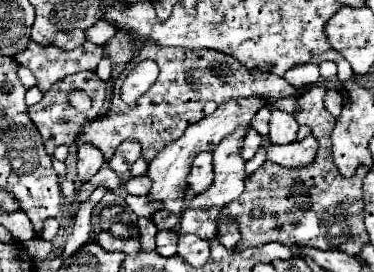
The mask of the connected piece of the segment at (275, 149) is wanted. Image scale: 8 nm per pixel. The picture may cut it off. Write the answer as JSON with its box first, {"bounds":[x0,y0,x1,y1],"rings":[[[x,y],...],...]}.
{"bounds":[264,135,318,167],"rings":[[[310,135],[302,141],[294,141],[282,147],[278,147],[278,143],[268,143],[264,149],[266,149],[266,159],[272,163],[278,163],[282,167],[302,167],[314,161],[318,143]]]}

